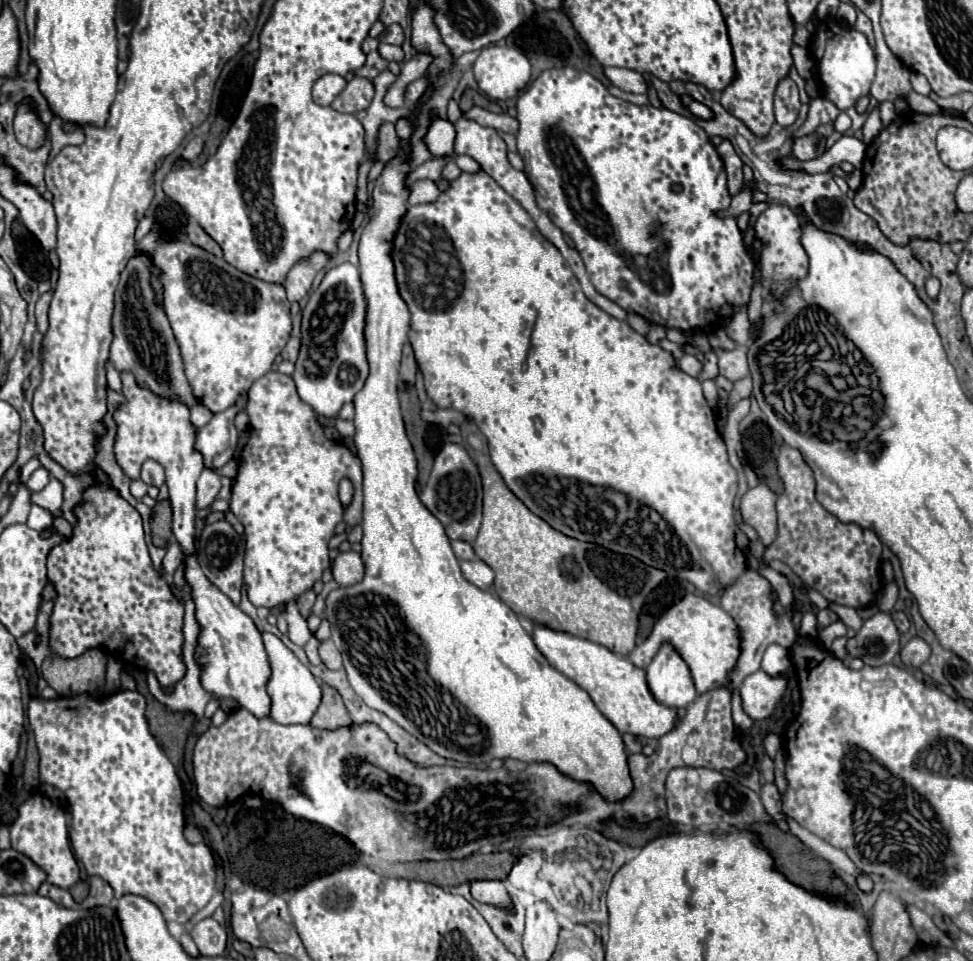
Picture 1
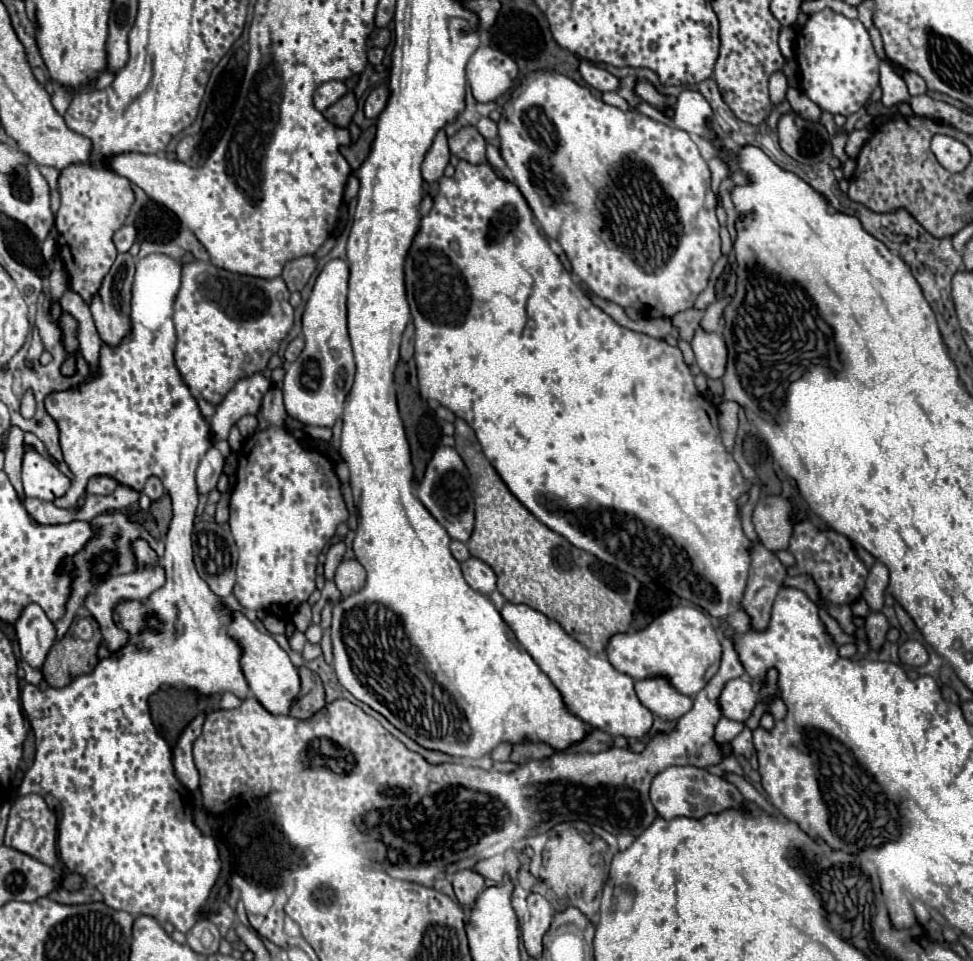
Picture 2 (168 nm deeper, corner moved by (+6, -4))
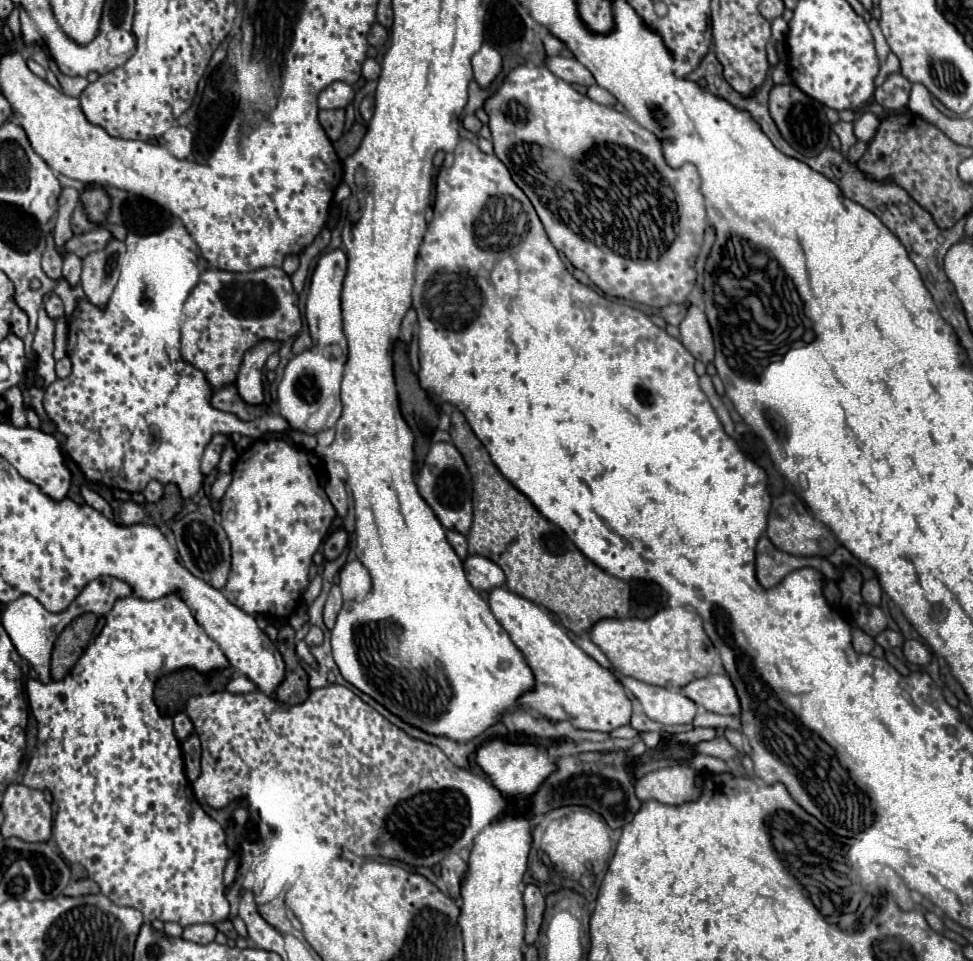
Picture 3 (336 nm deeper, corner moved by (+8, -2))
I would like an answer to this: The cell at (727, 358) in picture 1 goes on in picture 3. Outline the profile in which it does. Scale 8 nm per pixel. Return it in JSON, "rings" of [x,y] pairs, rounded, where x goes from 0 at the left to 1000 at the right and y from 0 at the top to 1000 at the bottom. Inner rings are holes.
{"rings":[[[711,317],[707,328],[699,336],[699,355],[701,359],[713,369],[713,374],[721,376],[724,380],[734,376],[734,353],[726,332],[726,326]]]}

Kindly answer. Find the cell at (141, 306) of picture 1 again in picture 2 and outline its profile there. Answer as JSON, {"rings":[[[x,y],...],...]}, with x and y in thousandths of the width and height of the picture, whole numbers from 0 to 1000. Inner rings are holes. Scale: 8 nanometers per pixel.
{"rings":[[[121,263],[117,276],[105,290],[101,305],[92,313],[92,324],[101,342],[101,349],[111,359],[121,359],[134,347],[134,297],[138,290],[138,267],[134,263]]]}

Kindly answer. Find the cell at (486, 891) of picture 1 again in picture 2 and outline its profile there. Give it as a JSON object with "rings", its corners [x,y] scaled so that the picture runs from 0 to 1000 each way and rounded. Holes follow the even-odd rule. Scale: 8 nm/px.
{"rings":[[[477,904],[477,906],[467,908],[465,923],[467,923],[467,931],[471,929],[471,938],[475,942],[485,942],[487,935],[491,933],[491,929],[499,923],[499,919],[497,919],[495,911],[491,911],[483,904]]]}

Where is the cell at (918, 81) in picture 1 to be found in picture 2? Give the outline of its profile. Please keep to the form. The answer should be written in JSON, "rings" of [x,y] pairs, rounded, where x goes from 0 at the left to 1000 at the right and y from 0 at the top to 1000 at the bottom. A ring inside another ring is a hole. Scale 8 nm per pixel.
{"rings":[[[929,74],[927,80],[929,80],[929,84],[933,86],[933,95],[935,95],[937,99],[948,99],[948,97],[952,97],[952,86],[950,86],[950,82],[948,82],[946,78],[941,78],[941,76],[937,76],[937,74]]]}

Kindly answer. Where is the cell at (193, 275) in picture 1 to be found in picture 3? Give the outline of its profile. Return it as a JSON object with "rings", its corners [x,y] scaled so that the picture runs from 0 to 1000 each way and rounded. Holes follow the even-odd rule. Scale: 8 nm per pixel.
{"rings":[[[273,278],[255,284],[236,284],[226,280],[212,280],[206,286],[203,297],[197,301],[189,315],[187,336],[187,374],[212,390],[212,396],[220,407],[238,401],[245,390],[245,382],[255,363],[267,355],[294,355],[305,350],[310,342],[310,332],[304,309],[300,307],[298,288],[286,278]]]}

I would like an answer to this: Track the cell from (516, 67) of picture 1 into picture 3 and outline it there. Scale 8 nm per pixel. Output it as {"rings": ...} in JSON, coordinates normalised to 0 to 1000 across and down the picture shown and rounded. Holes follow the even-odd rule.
{"rings":[[[495,47],[495,51],[485,59],[485,72],[487,72],[487,84],[495,93],[502,93],[510,82],[510,78],[516,74],[516,59],[504,47]]]}

